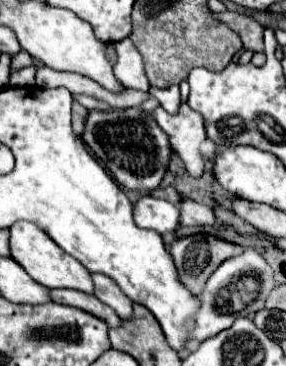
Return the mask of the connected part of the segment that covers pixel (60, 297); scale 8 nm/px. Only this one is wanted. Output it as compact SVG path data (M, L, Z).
M50 289L50 299L56 303L62 303L62 305L86 309L88 313L104 319L110 327L118 327L122 323L122 319L114 313L114 309L110 309L108 305L102 305L102 301L98 301L90 293L82 293L76 289Z

